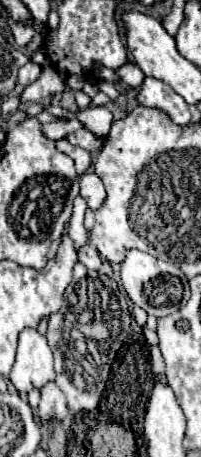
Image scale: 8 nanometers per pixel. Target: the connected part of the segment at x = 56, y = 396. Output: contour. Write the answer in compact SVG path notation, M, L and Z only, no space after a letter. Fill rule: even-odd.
M49 382L43 392L41 392L41 402L39 402L39 412L37 412L37 420L41 424L47 424L49 420L57 418L63 420L67 414L67 406L65 406L65 396L63 392L55 386L55 382Z

